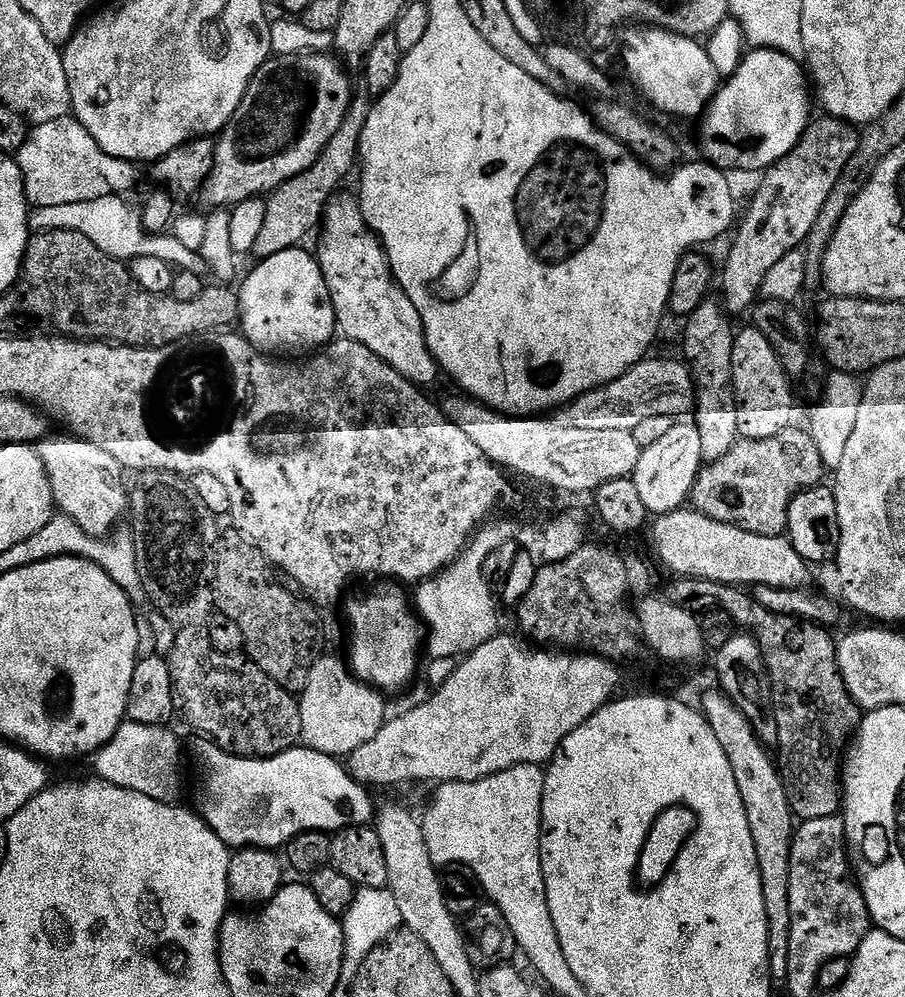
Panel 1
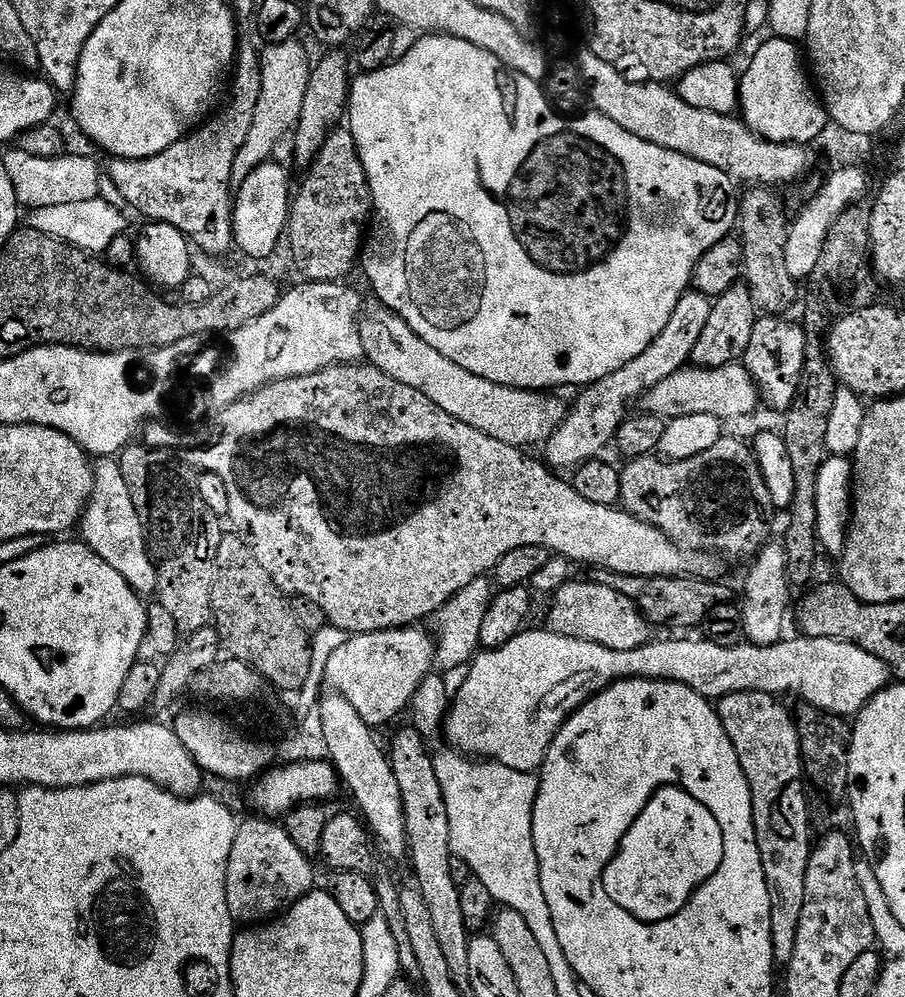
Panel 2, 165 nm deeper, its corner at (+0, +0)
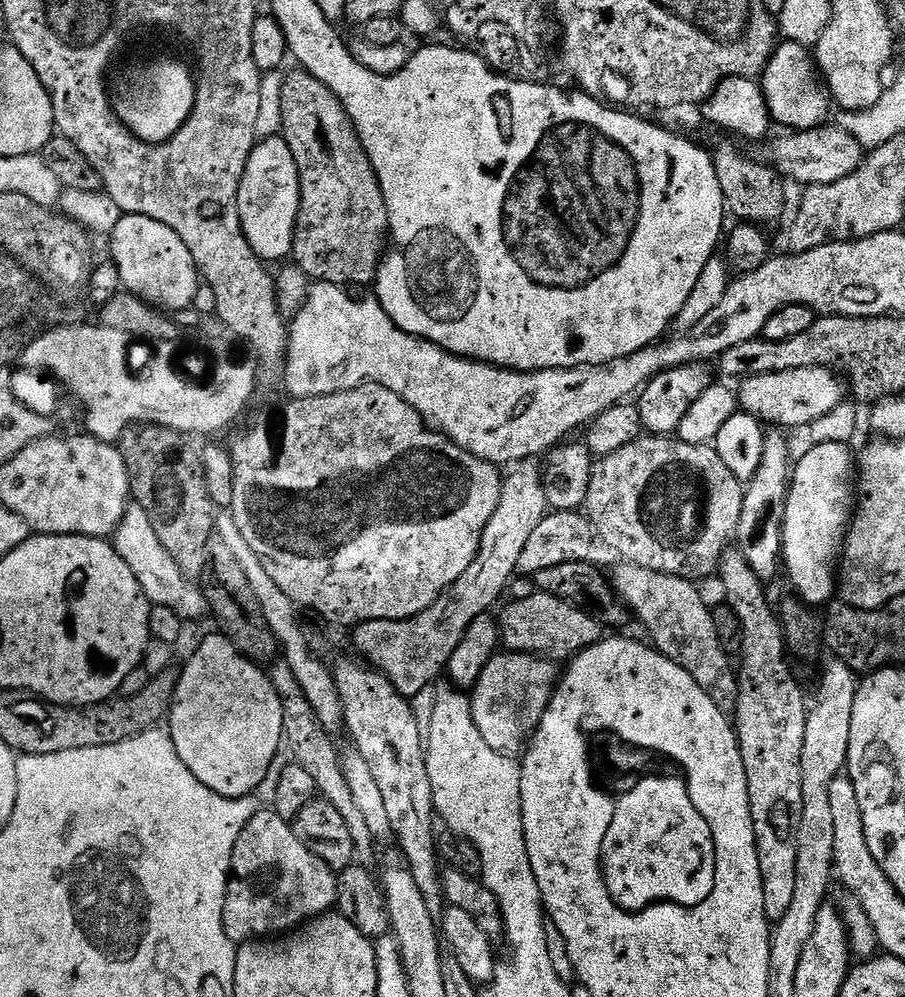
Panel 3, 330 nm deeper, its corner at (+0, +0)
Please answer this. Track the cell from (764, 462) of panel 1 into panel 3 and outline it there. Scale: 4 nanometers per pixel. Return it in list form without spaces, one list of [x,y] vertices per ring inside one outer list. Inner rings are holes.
[[[644,434],[639,440],[630,442],[630,446],[622,446],[622,450],[614,450],[614,454],[601,456],[595,461],[590,480],[590,494],[586,494],[584,508],[588,519],[592,521],[592,527],[596,529],[597,537],[603,543],[605,540],[620,555],[617,557],[621,561],[648,567],[650,570],[664,572],[666,575],[680,576],[691,582],[699,582],[698,580],[704,580],[719,570],[724,551],[737,539],[742,522],[744,489],[745,485],[738,478],[734,478],[734,473],[726,466],[726,462],[722,462],[722,458],[718,456],[712,444],[691,444],[672,436]]]

